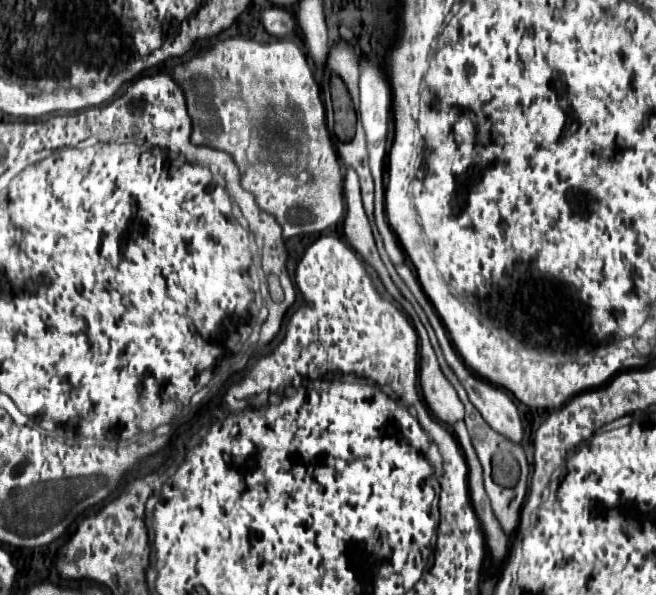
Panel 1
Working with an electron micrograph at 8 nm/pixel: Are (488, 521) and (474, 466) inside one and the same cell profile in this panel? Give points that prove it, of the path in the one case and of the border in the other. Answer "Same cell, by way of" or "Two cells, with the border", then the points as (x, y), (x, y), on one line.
Same cell, by way of (477, 494)

